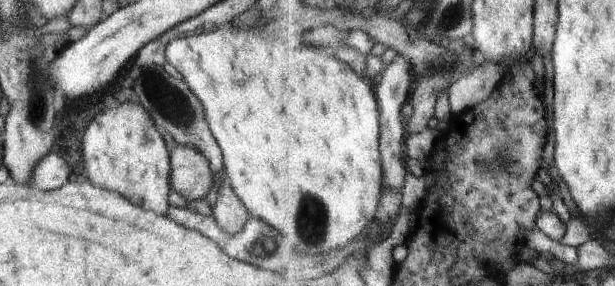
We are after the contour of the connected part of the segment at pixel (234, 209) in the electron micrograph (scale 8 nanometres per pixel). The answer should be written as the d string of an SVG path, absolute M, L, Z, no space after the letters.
M227 182L220 185L212 214L222 232L238 236L248 222L249 212Z

